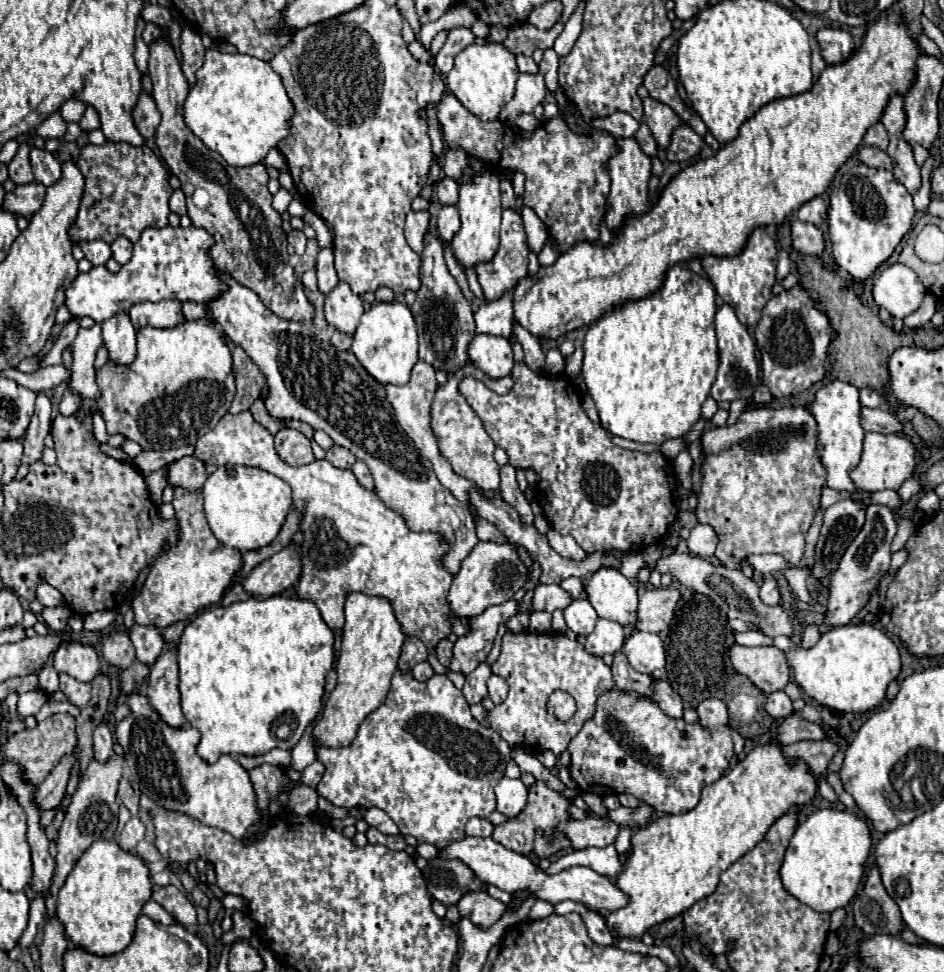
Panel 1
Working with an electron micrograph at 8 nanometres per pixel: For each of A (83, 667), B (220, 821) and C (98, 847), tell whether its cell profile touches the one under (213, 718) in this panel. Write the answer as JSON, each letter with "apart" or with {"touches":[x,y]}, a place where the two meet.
{"A":"apart","B":{"touches":[197,746]},"C":"apart"}

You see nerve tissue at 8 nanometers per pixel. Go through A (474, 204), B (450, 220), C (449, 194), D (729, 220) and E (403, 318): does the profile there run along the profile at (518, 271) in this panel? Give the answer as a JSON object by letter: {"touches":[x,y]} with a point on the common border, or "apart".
{"A":{"touches":[499,242]},"B":"apart","C":"apart","D":{"touches":[518,281]},"E":"apart"}

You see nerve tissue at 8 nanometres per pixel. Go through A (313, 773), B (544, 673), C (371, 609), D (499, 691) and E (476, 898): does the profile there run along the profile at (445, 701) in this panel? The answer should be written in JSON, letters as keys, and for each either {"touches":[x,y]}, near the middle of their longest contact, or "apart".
{"A":{"touches":[323,772]},"B":{"touches":[499,734]},"C":{"touches":[363,720]},"D":"apart","E":"apart"}

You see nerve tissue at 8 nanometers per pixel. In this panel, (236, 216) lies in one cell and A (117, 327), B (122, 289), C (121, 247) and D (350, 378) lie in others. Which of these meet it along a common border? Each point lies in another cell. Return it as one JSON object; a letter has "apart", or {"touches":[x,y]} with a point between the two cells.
{"A":"apart","B":{"touches":[211,246]},"C":"apart","D":{"touches":[262,301]}}

